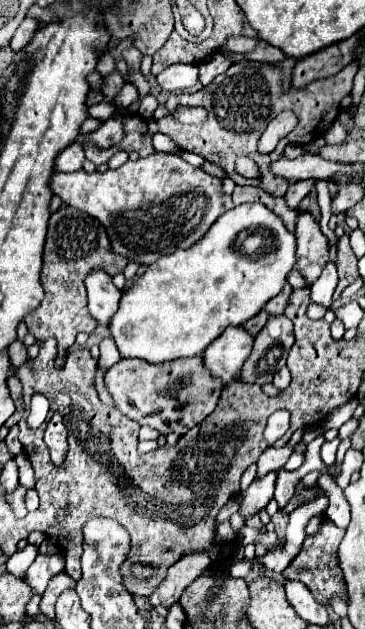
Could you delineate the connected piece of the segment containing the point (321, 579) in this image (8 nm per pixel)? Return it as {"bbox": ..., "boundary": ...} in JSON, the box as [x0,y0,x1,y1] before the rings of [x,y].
{"bbox":[284,517,348,607],"boundary":[[[328,517],[322,519],[320,523],[320,529],[316,535],[308,535],[306,541],[304,541],[304,547],[300,551],[300,555],[284,569],[284,579],[298,579],[302,581],[310,591],[312,595],[326,607],[330,607],[330,601],[332,597],[338,597],[342,601],[348,599],[348,591],[346,591],[346,583],[344,583],[344,575],[340,573],[340,567],[338,567],[338,543],[342,541],[344,537],[344,529],[336,527],[334,521],[330,521]]]}

